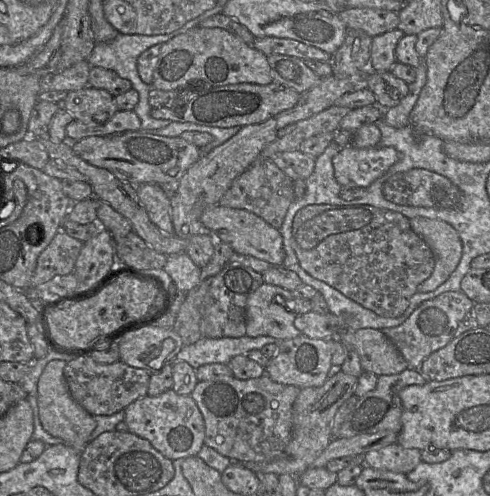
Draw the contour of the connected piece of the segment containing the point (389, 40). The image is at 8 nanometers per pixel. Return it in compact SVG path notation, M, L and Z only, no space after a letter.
M396 28L372 38L369 71L386 72L391 70L396 62L396 46L404 35L401 30Z

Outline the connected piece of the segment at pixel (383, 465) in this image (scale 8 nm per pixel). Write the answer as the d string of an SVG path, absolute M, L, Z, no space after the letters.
M397 442L368 451L363 457L364 465L371 468L406 475L422 462L420 450L416 448L404 448Z

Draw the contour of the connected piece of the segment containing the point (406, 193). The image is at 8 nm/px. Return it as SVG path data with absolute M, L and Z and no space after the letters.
M422 168L392 176L383 187L386 200L398 205L438 209L457 207L463 193L447 177Z

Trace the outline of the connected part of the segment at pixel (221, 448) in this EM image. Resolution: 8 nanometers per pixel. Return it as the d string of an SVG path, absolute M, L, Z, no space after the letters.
M266 374L251 379L231 376L198 381L190 396L204 419L204 445L234 462L269 462L279 458L291 439L293 404L300 390L275 382Z

